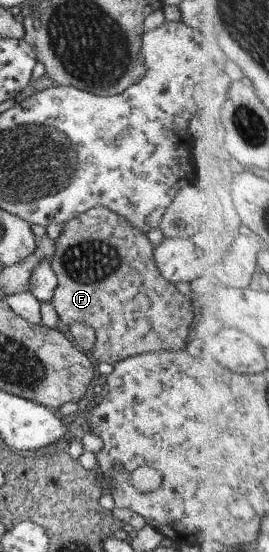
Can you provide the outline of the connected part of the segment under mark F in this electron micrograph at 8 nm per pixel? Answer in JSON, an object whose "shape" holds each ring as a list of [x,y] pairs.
{"shape":[[[93,207],[92,209],[77,215],[77,217],[63,225],[59,236],[54,240],[54,250],[53,255],[49,260],[51,271],[53,271],[53,275],[55,275],[56,279],[56,287],[50,301],[51,307],[53,307],[57,313],[58,321],[63,325],[69,326],[74,322],[85,322],[86,325],[91,325],[93,331],[95,331],[95,342],[92,355],[93,359],[98,363],[101,363],[102,361],[118,362],[119,360],[135,355],[154,353],[155,351],[162,350],[178,351],[189,349],[193,346],[195,333],[199,333],[199,331],[197,331],[197,325],[199,325],[199,323],[195,323],[197,314],[189,299],[188,290],[168,283],[163,277],[161,277],[155,267],[152,257],[152,248],[146,235],[141,233],[139,229],[131,226],[123,217],[112,213],[105,207]]]}

